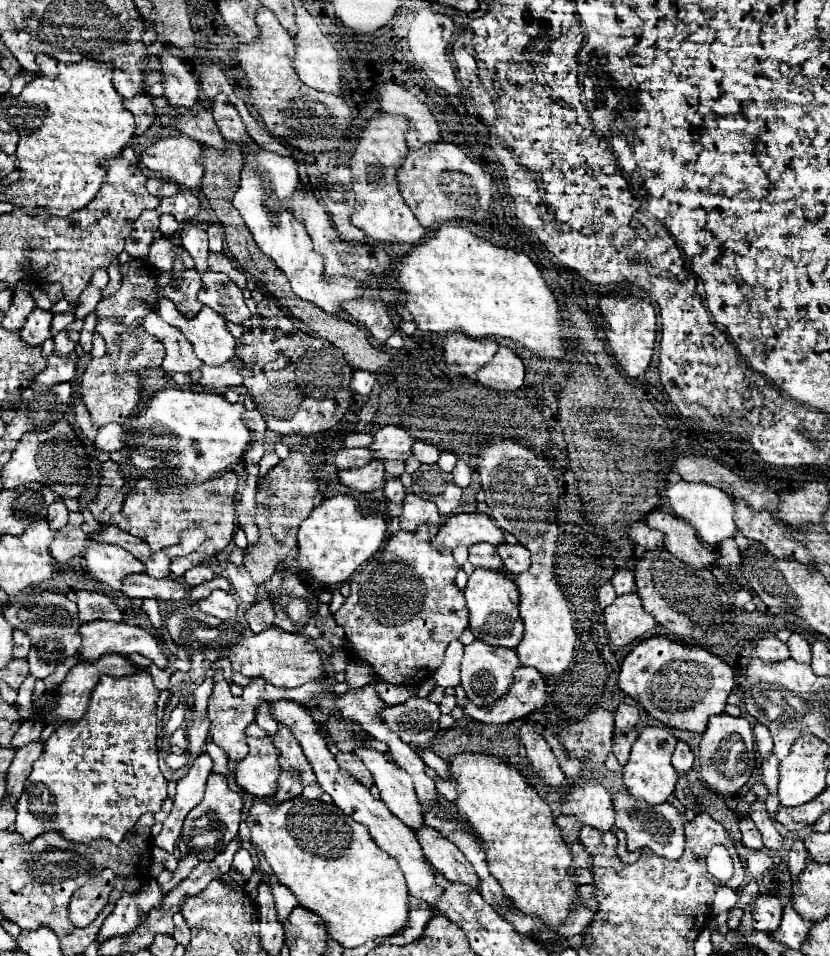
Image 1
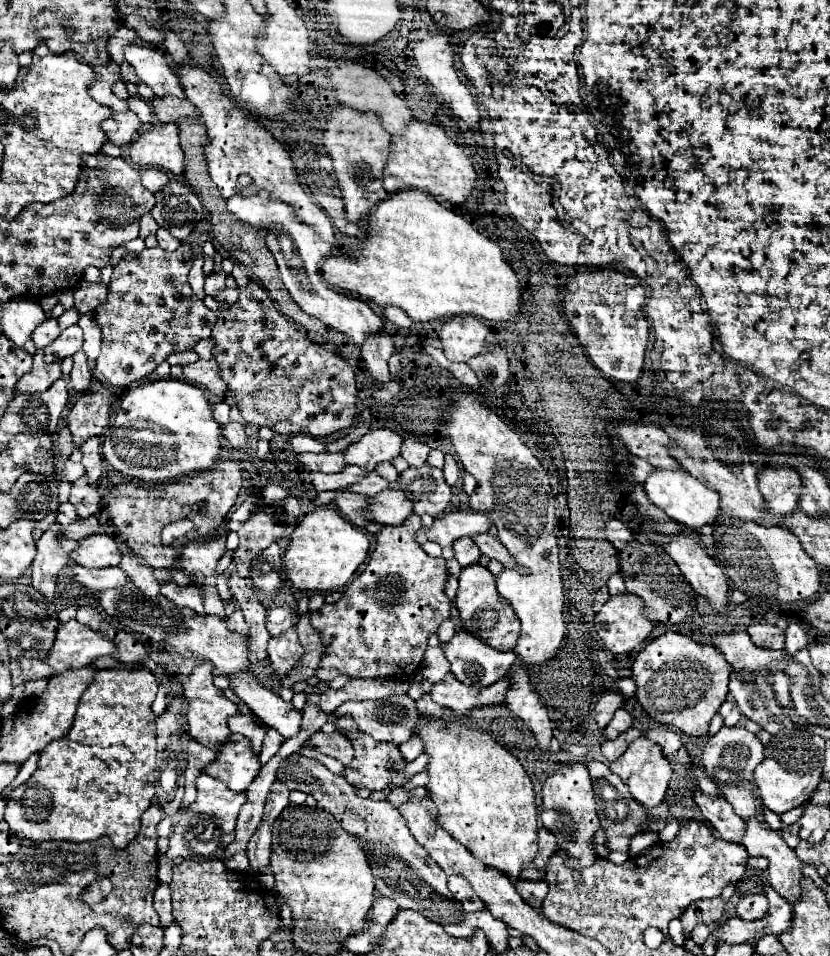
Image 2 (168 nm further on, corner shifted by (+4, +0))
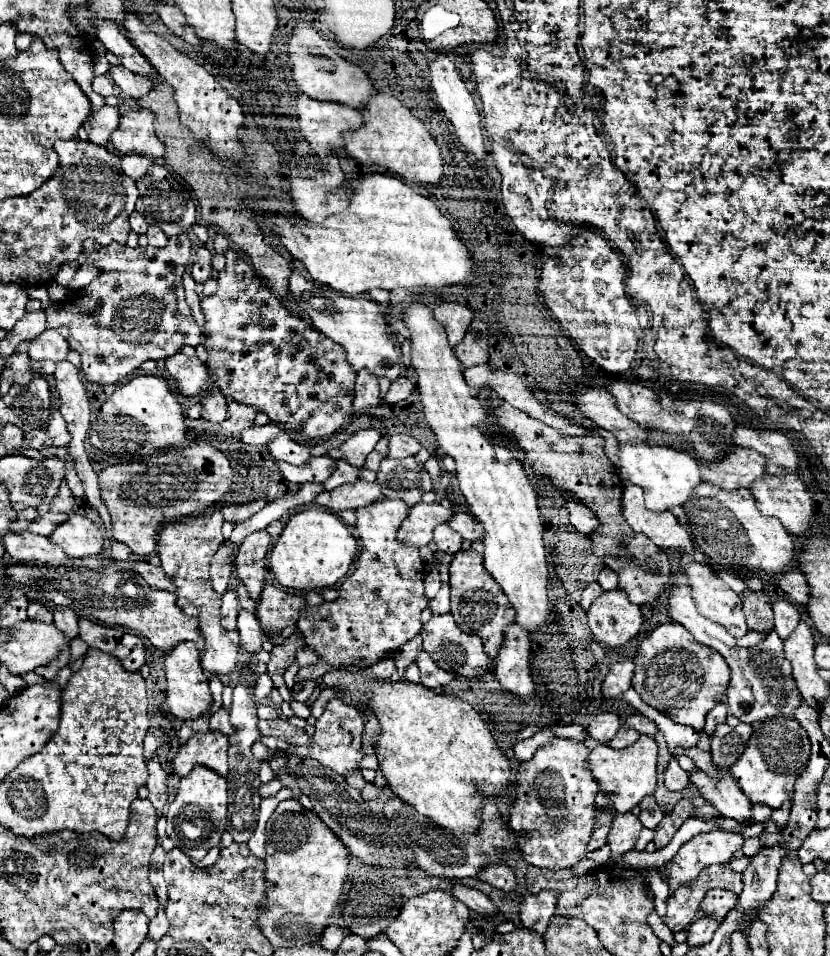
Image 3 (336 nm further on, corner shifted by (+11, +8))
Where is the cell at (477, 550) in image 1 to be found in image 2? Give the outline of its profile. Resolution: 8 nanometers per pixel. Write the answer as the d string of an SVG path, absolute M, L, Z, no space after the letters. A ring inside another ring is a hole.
M461 537L453 543L453 551L455 551L455 559L459 561L459 565L473 565L479 563L479 547L475 545L475 541L471 537Z

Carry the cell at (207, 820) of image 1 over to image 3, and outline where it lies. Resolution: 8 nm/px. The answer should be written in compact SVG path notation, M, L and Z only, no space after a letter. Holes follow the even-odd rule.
M196 767L188 777L180 781L178 793L166 811L166 833L178 849L182 849L190 859L200 861L204 855L218 845L220 835L226 831L228 821L228 795L226 795L226 777L220 777L212 769Z

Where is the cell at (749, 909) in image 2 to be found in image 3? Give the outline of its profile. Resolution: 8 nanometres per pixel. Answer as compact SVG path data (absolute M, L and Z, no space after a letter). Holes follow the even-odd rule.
M710 889L700 903L700 909L704 911L704 915L714 917L718 923L722 923L736 905L738 905L738 897L732 891Z

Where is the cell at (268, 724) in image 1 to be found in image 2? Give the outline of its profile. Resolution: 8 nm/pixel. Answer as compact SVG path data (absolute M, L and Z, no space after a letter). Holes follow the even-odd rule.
M267 727L267 735L261 745L261 753L259 753L259 761L265 765L279 751L281 743L283 743L283 737L279 737L279 733L275 733L275 729Z

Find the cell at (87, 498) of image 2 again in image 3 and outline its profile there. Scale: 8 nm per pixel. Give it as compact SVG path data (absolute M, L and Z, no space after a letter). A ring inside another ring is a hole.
M66 481L60 485L60 491L58 495L50 501L50 511L56 511L56 513L72 513L76 509L76 499L72 497Z

